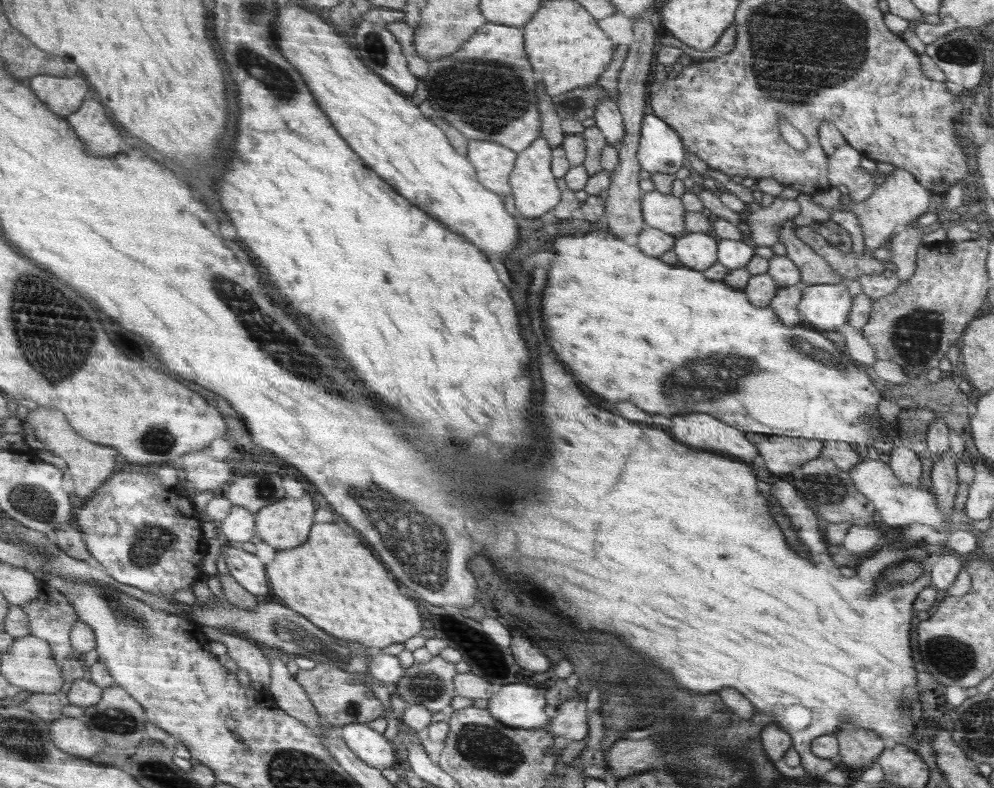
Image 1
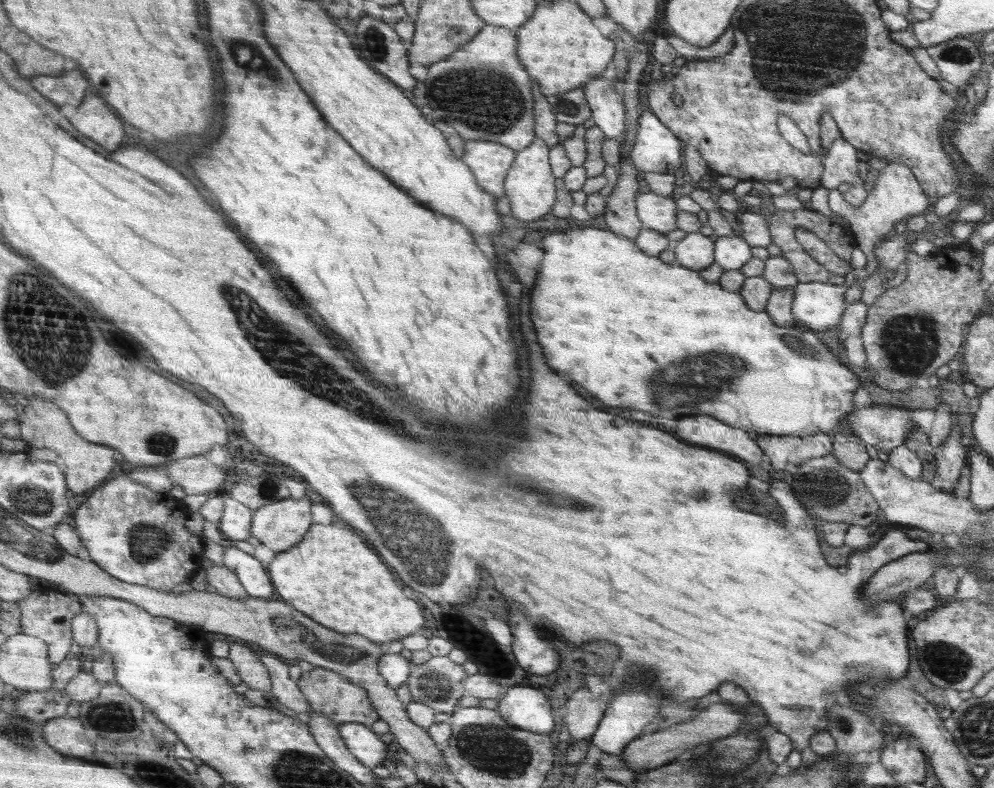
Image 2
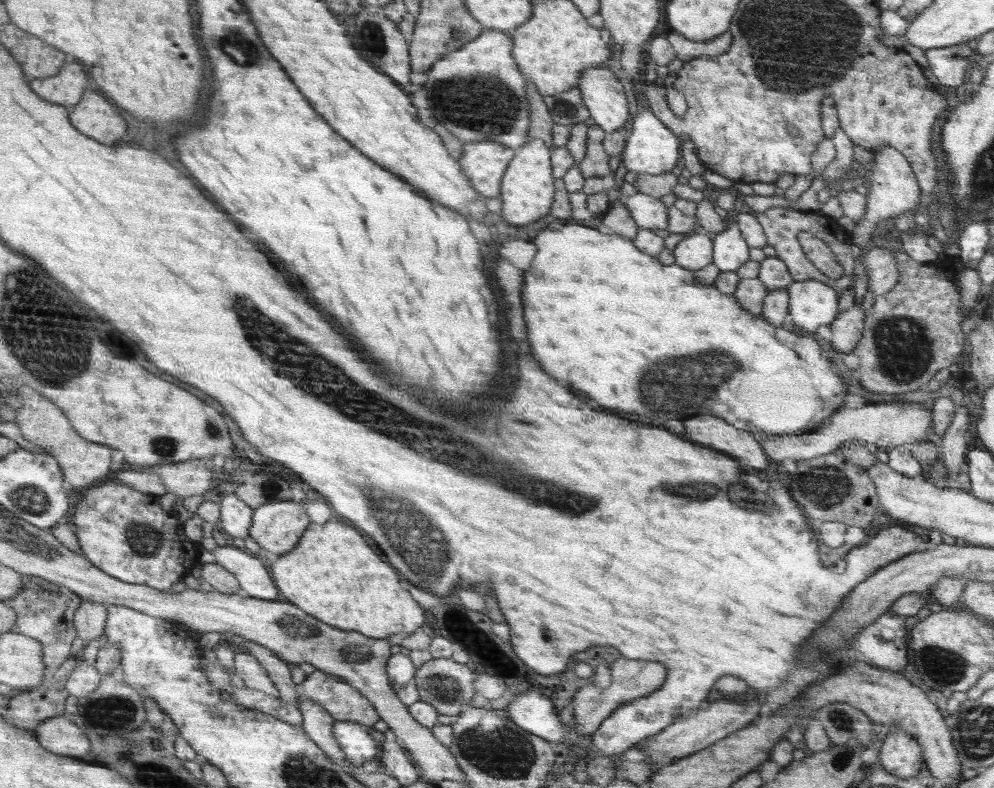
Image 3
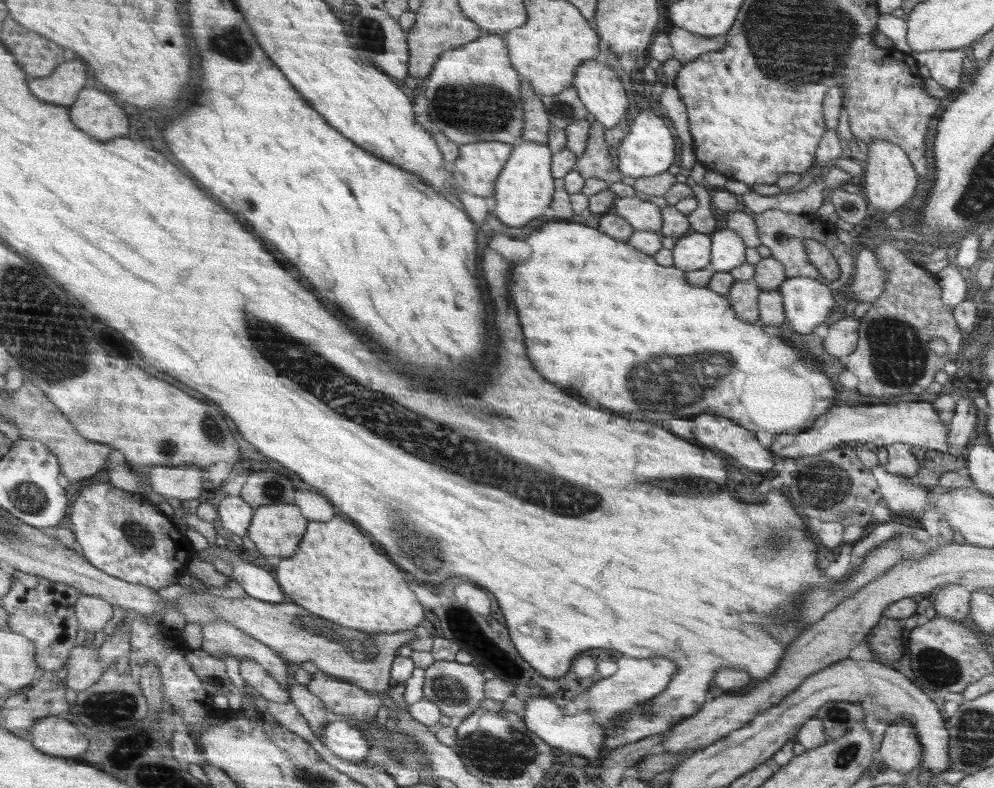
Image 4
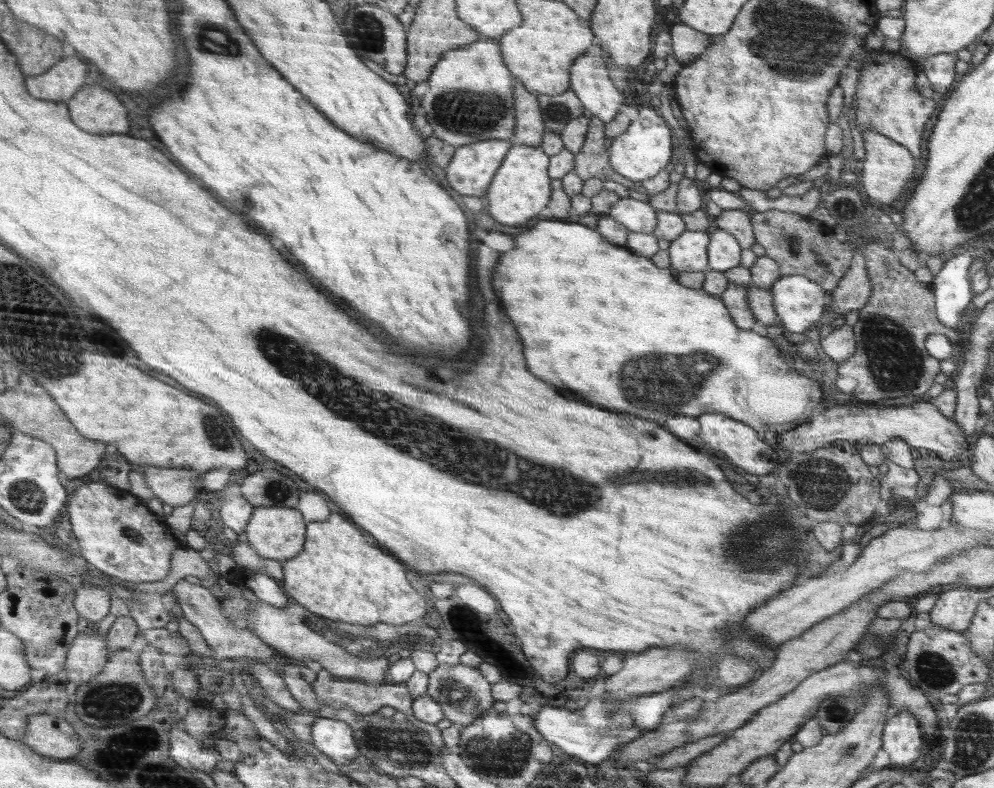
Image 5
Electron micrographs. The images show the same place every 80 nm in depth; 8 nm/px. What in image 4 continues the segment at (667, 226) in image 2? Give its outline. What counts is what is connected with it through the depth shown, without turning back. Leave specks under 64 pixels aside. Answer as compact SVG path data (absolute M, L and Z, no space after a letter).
M636 196L617 198L612 211L627 220L635 230L656 232L664 224L661 208Z

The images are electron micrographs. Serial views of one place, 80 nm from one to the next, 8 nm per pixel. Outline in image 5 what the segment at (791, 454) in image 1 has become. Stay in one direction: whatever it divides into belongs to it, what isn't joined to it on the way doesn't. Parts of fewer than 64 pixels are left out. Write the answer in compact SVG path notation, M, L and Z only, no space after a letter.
M917 401L911 405L900 405L898 407L887 407L885 409L877 409L876 407L850 407L848 405L836 405L829 409L824 408L817 412L806 424L798 425L792 428L792 430L782 429L778 437L778 443L781 446L780 451L786 451L788 453L809 453L810 451L832 445L834 441L855 441L861 444L878 443L880 445L894 440L895 438L900 438L904 440L905 443L908 443L910 446L915 446L923 452L932 450L932 452L937 453L939 458L946 461L962 462L962 464L964 464L968 453L972 453L968 448L966 436L961 431L961 427L958 426L958 423L954 422L952 418L945 418L945 416L937 410L937 406L926 401Z

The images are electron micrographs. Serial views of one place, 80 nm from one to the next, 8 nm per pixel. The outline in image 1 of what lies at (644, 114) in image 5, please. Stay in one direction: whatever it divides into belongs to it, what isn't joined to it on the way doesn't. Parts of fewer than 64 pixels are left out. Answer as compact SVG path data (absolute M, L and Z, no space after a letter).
M645 114L641 122L636 159L650 173L675 174L684 166L686 152L680 137L658 115Z

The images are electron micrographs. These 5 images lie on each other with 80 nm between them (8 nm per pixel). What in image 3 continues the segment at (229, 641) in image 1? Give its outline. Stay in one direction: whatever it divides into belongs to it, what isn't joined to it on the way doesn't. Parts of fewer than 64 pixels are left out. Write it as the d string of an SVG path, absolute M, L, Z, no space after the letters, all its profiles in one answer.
M235 650L235 669L236 674L244 681L245 686L271 694L276 698L281 695L273 683L273 679L269 677L269 673L257 661L257 658L254 658L254 655Z

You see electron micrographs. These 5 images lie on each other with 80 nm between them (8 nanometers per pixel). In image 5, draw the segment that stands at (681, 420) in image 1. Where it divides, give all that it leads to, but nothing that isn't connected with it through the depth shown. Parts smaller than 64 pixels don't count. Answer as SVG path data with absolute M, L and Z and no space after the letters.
M717 412L704 413L698 416L697 419L700 425L699 438L706 440L708 448L714 448L714 450L722 452L732 464L744 468L746 472L758 474L758 476L768 474L776 468L780 453L766 444L753 427Z

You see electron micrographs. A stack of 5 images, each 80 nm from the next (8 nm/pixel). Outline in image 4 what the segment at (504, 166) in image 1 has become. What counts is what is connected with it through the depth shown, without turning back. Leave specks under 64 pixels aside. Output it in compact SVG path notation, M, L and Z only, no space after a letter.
M496 141L460 145L460 156L452 168L455 185L462 193L478 197L494 196L496 179L512 156L513 147Z

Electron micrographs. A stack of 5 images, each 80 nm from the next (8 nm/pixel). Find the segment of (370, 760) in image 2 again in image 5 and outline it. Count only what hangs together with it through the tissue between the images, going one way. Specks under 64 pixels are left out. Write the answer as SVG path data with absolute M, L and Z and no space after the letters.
M317 717L311 724L311 739L312 745L335 764L349 764L360 750L354 730L341 720Z

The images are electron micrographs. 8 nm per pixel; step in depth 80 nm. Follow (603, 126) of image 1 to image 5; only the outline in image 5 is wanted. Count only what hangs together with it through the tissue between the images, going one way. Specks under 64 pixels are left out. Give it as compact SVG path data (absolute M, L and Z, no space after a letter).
M596 52L585 54L574 60L570 73L569 88L577 93L585 109L602 122L614 120L622 106L622 94L608 78L606 62Z

